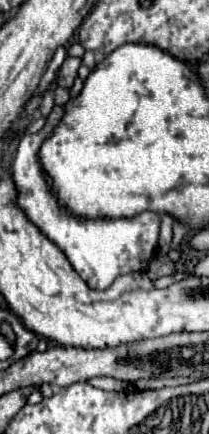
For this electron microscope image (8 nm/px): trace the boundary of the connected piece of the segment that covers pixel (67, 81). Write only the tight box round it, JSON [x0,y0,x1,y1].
[57,57,81,89]

